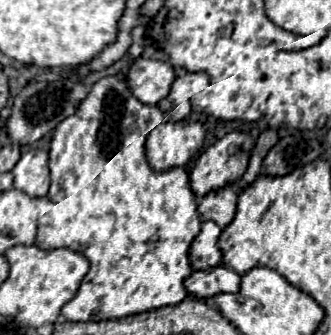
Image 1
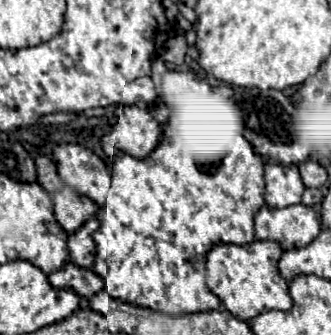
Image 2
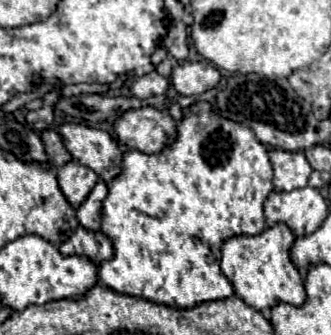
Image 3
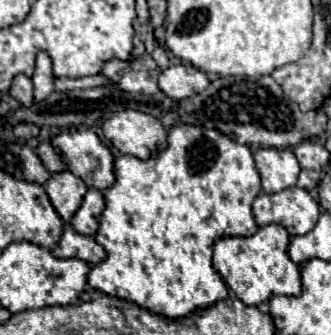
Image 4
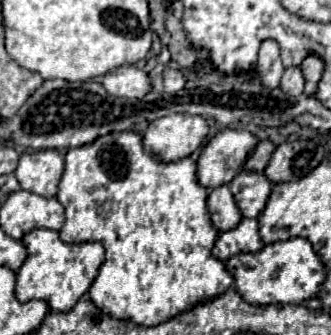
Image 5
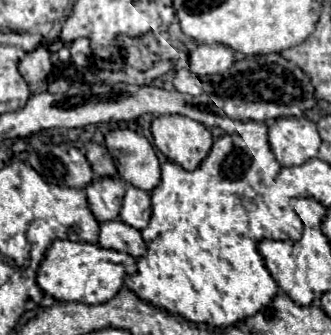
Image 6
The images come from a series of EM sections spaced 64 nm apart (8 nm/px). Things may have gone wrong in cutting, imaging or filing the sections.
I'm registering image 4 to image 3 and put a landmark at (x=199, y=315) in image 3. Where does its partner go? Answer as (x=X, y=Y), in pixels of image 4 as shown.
(x=189, y=318)

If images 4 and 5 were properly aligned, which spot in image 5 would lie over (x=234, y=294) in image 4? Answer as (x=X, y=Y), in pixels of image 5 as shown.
(x=85, y=296)

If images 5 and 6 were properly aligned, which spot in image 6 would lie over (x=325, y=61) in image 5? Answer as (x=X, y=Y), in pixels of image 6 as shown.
(x=25, y=67)

